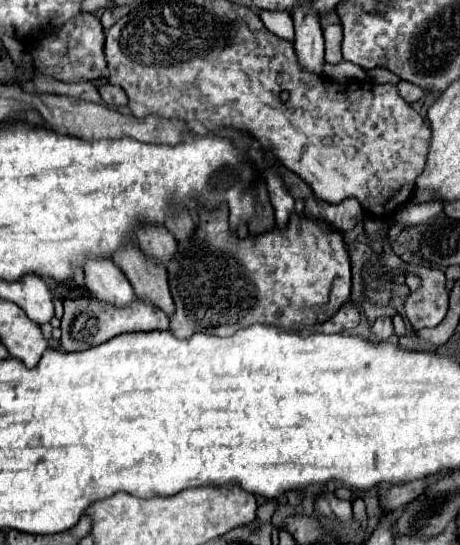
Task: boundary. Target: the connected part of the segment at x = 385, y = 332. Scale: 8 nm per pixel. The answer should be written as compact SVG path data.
M379 317L375 323L373 323L373 333L379 337L379 339L389 339L393 335L393 323L391 323L391 317Z

